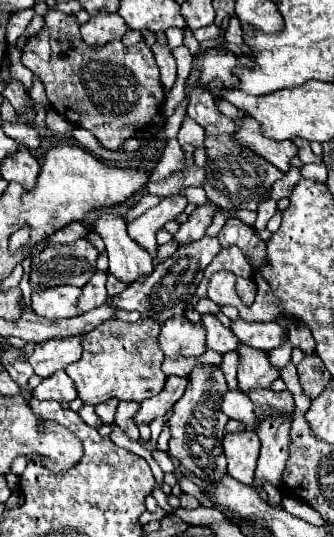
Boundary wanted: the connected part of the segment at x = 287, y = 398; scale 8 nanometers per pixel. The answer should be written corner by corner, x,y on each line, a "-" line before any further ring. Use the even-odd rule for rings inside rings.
255,387
255,389
249,389
247,397
253,401
255,405
255,417
257,419
263,419
267,415
285,415
285,413
291,413
293,407
295,407
295,401
293,401
293,395
289,391
271,391
271,389
261,389
261,387

